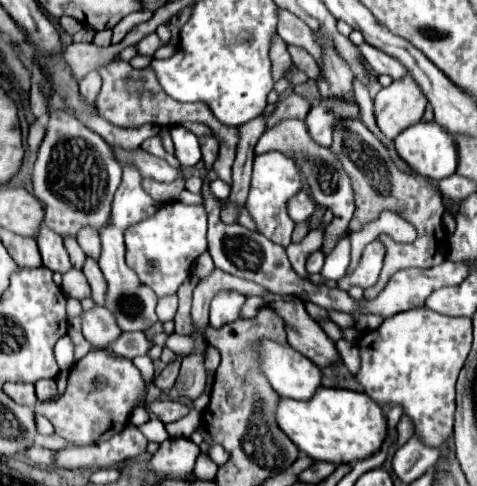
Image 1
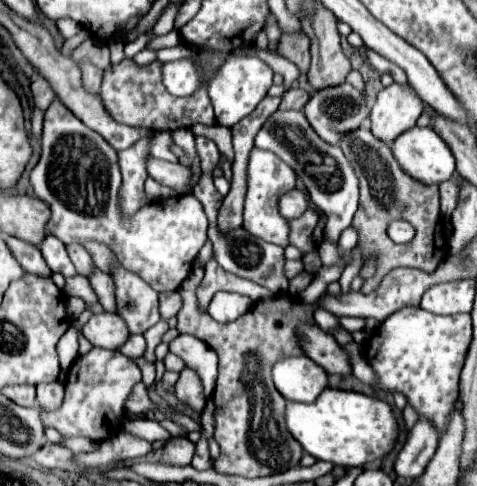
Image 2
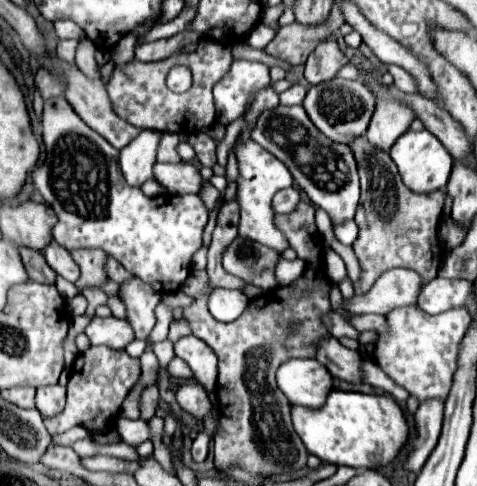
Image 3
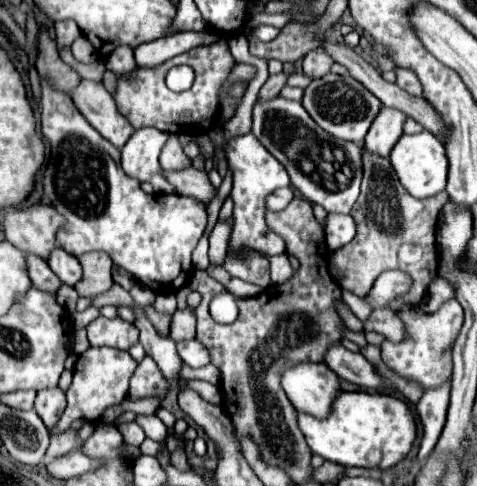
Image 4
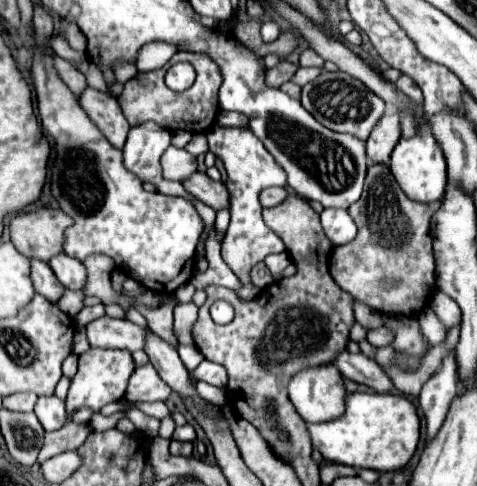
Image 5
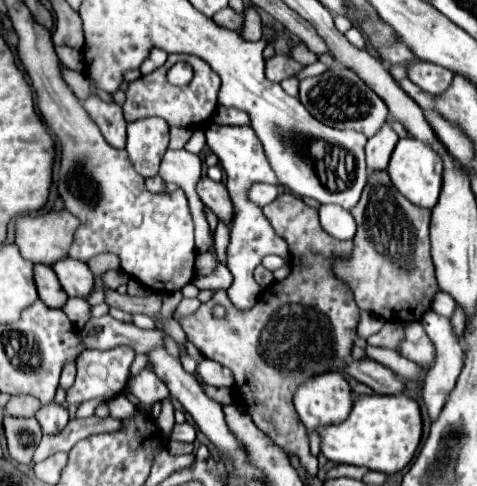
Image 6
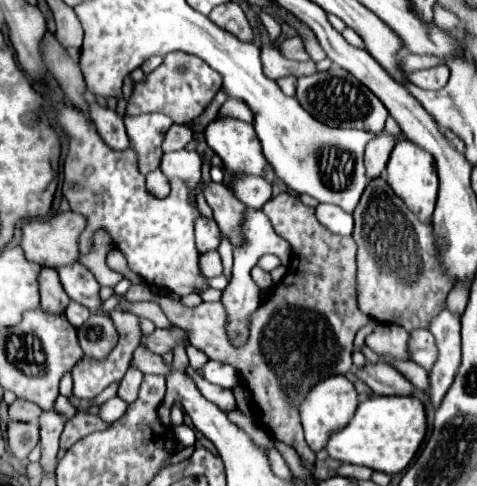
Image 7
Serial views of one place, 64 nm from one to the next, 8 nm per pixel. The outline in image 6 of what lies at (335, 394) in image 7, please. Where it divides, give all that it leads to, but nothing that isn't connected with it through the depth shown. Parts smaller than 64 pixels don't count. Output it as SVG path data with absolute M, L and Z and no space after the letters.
M326 372L326 374L314 376L314 378L306 380L296 390L294 406L296 406L296 412L298 412L300 420L302 420L302 424L308 430L312 454L320 454L320 436L318 436L316 430L322 428L322 426L332 426L332 424L344 422L344 418L348 418L348 414L352 410L352 402L354 402L352 388L350 388L350 384L346 382L346 378L340 372Z

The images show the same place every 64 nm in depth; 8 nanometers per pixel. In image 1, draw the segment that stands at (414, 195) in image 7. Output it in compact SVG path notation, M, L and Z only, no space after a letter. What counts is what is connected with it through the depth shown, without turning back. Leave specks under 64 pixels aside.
M418 122L410 128L406 128L396 140L394 140L394 148L398 152L398 156L410 166L410 170L418 176L430 178L430 180L442 180L448 178L456 172L458 166L458 154L456 154L456 144L452 140L452 136L438 126L436 122Z

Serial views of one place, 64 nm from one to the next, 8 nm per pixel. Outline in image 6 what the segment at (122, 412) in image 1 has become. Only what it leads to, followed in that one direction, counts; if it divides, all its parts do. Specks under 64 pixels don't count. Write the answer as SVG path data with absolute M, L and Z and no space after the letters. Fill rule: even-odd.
M116 346L116 348L108 351L85 349L76 359L77 373L72 388L68 390L66 402L68 404L82 404L90 398L98 398L98 396L112 398L112 396L120 394L122 388L126 386L128 370L130 370L130 364L134 362L134 356L136 356L136 352L128 346ZM96 380L98 380L98 384L96 384ZM90 382L92 382L92 386L90 386ZM82 390L84 390L84 394L80 394Z

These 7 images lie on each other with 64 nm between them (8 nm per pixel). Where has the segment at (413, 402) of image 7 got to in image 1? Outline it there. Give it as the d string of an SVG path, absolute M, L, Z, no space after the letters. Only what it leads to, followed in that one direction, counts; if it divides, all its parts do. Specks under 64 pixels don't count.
M320 388L312 400L282 398L276 420L286 436L310 458L334 464L354 464L376 454L388 434L384 410L364 392Z

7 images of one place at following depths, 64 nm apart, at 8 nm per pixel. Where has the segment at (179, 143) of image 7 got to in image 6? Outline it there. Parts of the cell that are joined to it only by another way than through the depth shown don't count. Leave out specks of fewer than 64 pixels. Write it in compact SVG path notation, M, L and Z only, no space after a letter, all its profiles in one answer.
M170 128L170 142L168 148L184 148L184 144L190 140L192 128Z

